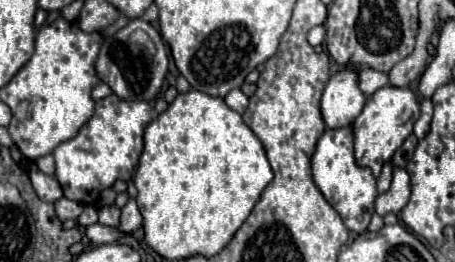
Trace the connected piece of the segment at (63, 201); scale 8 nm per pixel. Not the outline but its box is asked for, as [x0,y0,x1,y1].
[54,198,82,222]

